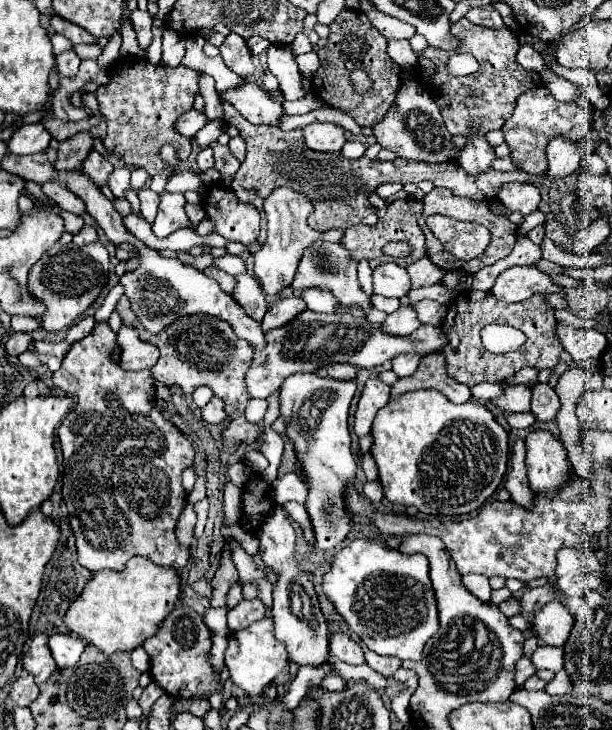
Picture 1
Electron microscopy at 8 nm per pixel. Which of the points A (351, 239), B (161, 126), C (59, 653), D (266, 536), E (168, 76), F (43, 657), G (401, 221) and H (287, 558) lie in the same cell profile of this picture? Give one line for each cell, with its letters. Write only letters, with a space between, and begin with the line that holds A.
A G
B E
C
D H
F

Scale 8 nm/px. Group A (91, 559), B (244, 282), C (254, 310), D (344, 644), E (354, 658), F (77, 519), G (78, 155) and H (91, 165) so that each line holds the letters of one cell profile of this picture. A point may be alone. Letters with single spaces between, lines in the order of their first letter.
A F
B C
D E
G
H

